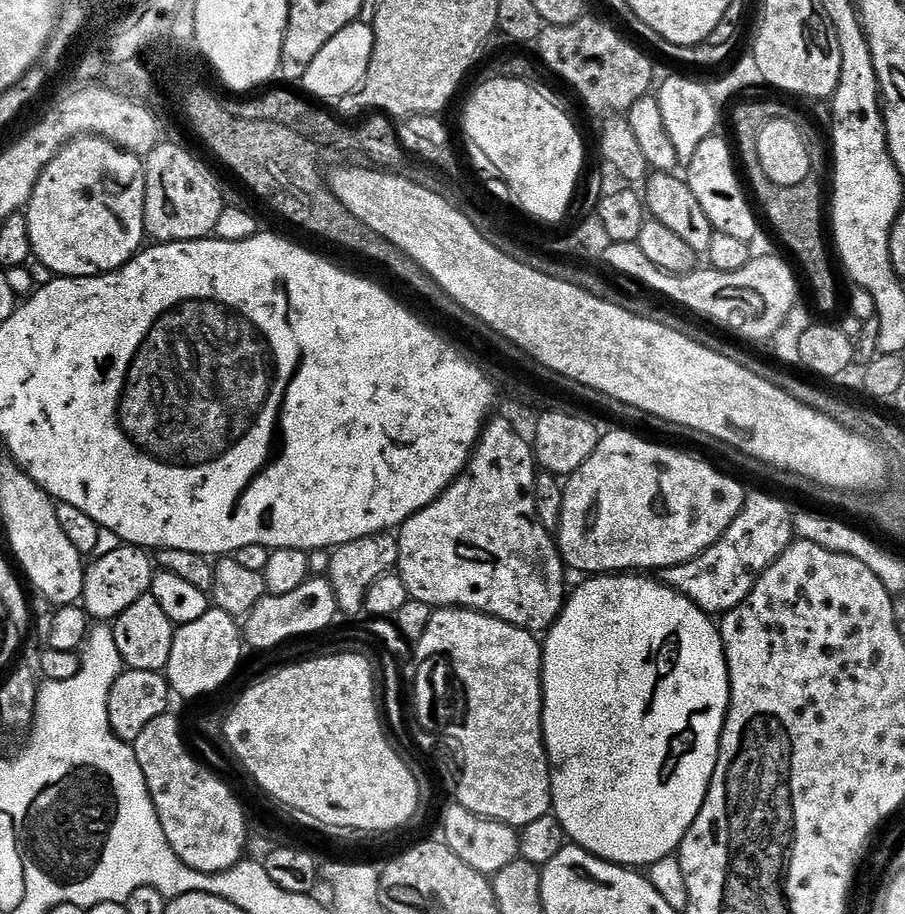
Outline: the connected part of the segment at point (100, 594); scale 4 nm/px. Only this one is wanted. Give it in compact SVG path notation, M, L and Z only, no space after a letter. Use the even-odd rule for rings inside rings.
M116 546L105 556L97 555L84 570L84 594L82 607L93 621L115 621L138 598L149 595L154 567L147 551L135 546ZM96 560L96 561L95 561ZM93 562L93 564L92 564Z

